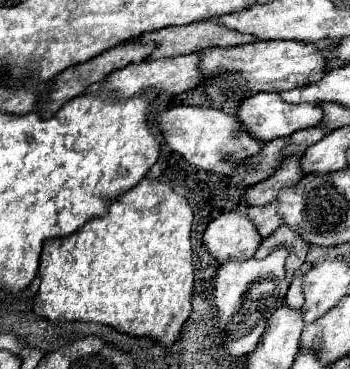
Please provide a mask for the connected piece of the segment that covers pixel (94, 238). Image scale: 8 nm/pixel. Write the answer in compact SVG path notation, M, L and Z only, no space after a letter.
M144 178L120 200L112 202L106 216L88 220L88 224L66 238L44 242L38 268L40 294L34 298L34 312L52 324L98 322L130 336L152 338L160 346L170 348L192 310L192 218L186 198L176 194L168 182Z

